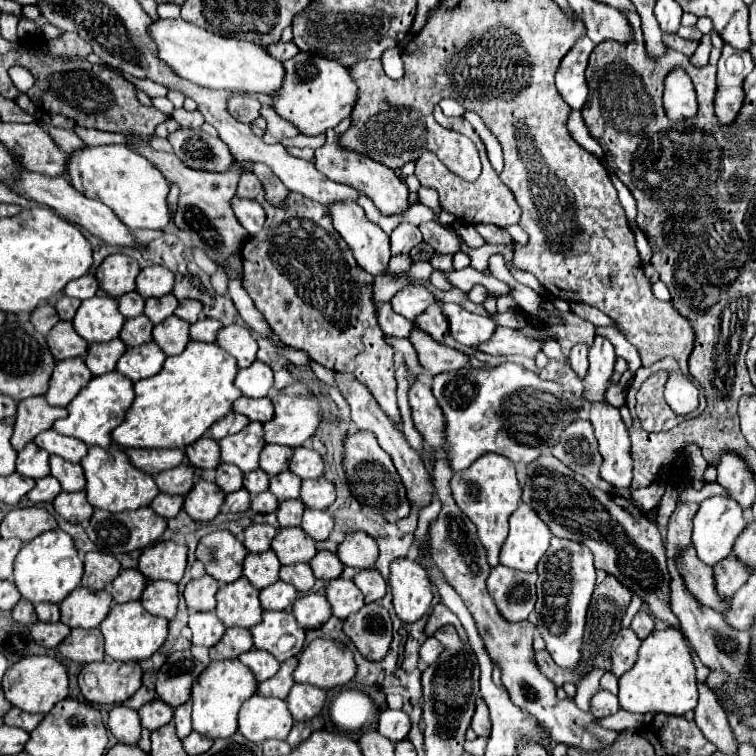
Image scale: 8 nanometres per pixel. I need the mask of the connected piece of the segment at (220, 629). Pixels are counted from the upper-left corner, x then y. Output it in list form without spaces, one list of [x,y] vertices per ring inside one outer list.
[[[192,613],[190,621],[188,621],[188,627],[194,633],[192,643],[194,645],[204,645],[204,647],[216,645],[226,631],[224,623],[214,613]]]

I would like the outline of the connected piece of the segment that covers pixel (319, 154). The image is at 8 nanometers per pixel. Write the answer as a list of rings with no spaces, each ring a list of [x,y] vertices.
[[[333,129],[326,131],[326,143],[322,147],[316,149],[316,169],[322,171],[328,179],[336,181],[336,183],[344,183],[354,187],[358,193],[366,193],[374,205],[384,213],[384,215],[394,215],[394,213],[402,213],[408,209],[408,187],[406,183],[402,183],[392,169],[388,169],[386,165],[356,153],[356,151],[348,151],[344,147],[340,147],[336,139],[336,134]]]

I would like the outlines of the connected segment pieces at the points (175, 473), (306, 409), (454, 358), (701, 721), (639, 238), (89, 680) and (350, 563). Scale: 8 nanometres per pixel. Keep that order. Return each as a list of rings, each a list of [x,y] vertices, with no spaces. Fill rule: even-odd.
[[[182,463],[174,469],[168,469],[154,477],[158,489],[172,495],[186,495],[194,487],[194,467],[190,463]]]
[[[296,381],[280,389],[272,399],[272,403],[274,403],[274,417],[264,423],[266,443],[300,447],[306,439],[310,439],[316,433],[320,425],[320,401],[318,401],[318,395],[304,381]]]
[[[414,329],[410,335],[410,341],[414,349],[418,351],[420,365],[430,371],[432,375],[446,373],[446,371],[458,371],[468,367],[468,357],[452,347],[446,347],[444,343],[436,343],[430,335],[424,335],[424,331]]]
[[[698,683],[698,705],[694,709],[696,713],[696,725],[700,727],[700,731],[706,735],[708,741],[712,741],[720,751],[736,755],[738,747],[736,747],[736,739],[732,735],[732,729],[728,727],[726,715],[716,699],[716,695],[702,683]]]
[[[632,227],[632,231],[634,231],[634,237],[636,237],[636,247],[638,247],[642,263],[649,264],[650,257],[652,257],[652,249],[650,249],[650,243],[648,243],[646,235],[638,227]]]
[[[100,661],[84,665],[78,675],[82,695],[90,703],[124,703],[142,687],[142,669],[136,661]]]
[[[364,531],[348,533],[346,539],[338,545],[338,557],[346,567],[370,569],[378,559],[378,543]]]

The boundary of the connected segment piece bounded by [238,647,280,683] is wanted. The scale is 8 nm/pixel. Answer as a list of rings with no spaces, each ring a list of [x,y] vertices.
[[[252,647],[246,653],[242,653],[238,659],[252,669],[254,677],[258,679],[258,683],[274,677],[278,673],[278,669],[280,669],[280,663],[274,659],[274,655],[270,655],[268,651],[260,651],[256,647]]]

